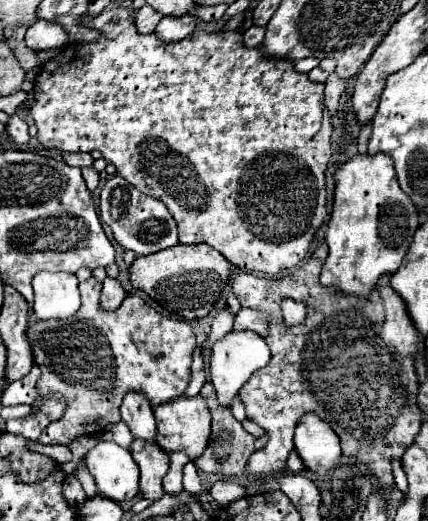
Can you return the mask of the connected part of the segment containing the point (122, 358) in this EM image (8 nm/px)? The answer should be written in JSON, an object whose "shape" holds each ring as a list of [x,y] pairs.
{"shape":[[[93,276],[79,284],[81,290],[81,308],[73,318],[63,318],[61,322],[53,320],[35,320],[27,326],[25,336],[27,342],[31,342],[33,362],[41,368],[41,378],[37,382],[37,388],[41,394],[53,394],[61,392],[67,398],[67,412],[63,414],[61,422],[51,422],[43,434],[43,444],[63,444],[67,446],[71,440],[81,436],[95,436],[103,432],[105,426],[117,424],[121,420],[119,406],[127,392],[143,392],[153,402],[153,408],[165,404],[167,400],[181,396],[191,378],[191,360],[195,350],[195,334],[193,328],[179,318],[169,318],[159,312],[155,312],[149,304],[145,304],[139,296],[127,296],[123,304],[115,312],[103,312],[99,306],[99,292],[101,282],[97,282]]]}

